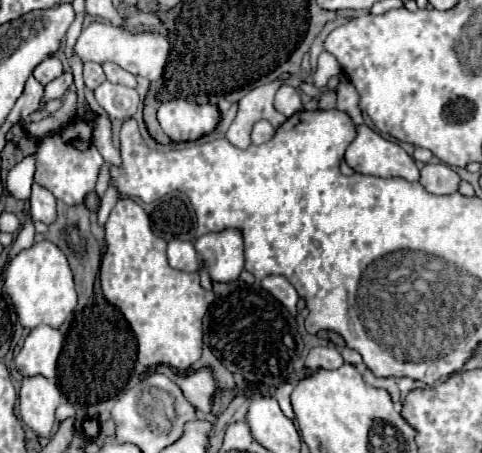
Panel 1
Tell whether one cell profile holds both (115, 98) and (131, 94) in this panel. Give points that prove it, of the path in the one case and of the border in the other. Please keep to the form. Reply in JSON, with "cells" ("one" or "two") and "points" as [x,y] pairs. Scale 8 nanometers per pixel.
{"cells":"one","points":[[123,93]]}

